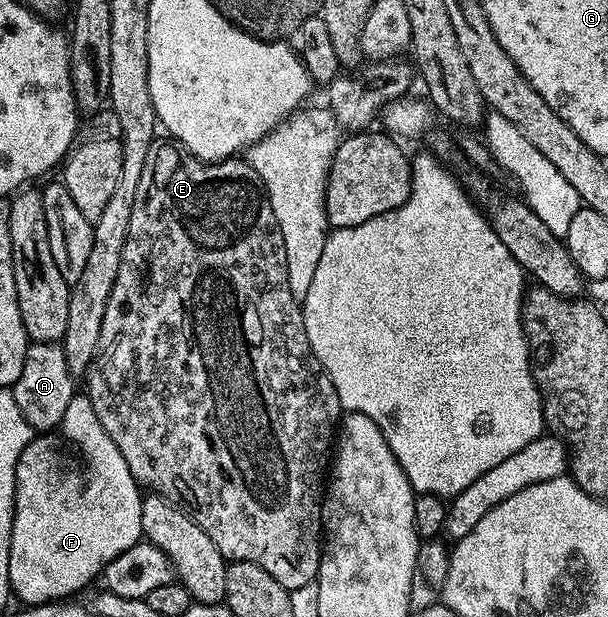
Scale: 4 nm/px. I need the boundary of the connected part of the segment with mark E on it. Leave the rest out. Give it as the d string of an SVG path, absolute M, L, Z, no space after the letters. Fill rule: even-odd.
M155 140L150 145L148 157L144 160L144 172L140 172L136 200L132 200L132 221L128 224L128 236L120 256L120 272L116 272L116 284L112 284L112 296L108 296L108 308L104 308L104 324L100 324L96 356L84 375L84 393L92 400L92 408L96 408L96 417L100 419L104 432L108 432L112 444L120 448L120 456L124 456L124 464L128 464L128 472L132 472L139 487L164 496L173 506L181 508L206 533L208 540L216 544L223 558L230 562L260 564L260 568L264 568L264 572L286 590L304 588L304 584L317 579L322 559L322 500L336 431L344 413L340 396L336 396L328 372L308 344L299 299L294 298L292 288L288 288L284 236L280 224L276 224L276 212L272 212L266 185L260 176L237 157L225 162L201 162L181 145L165 141Z

